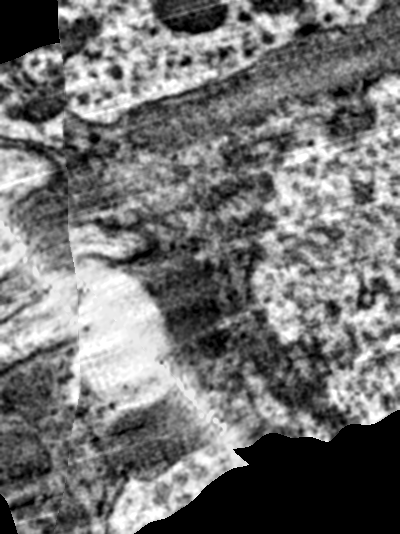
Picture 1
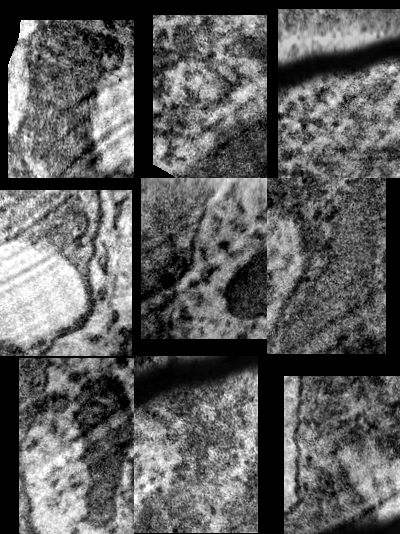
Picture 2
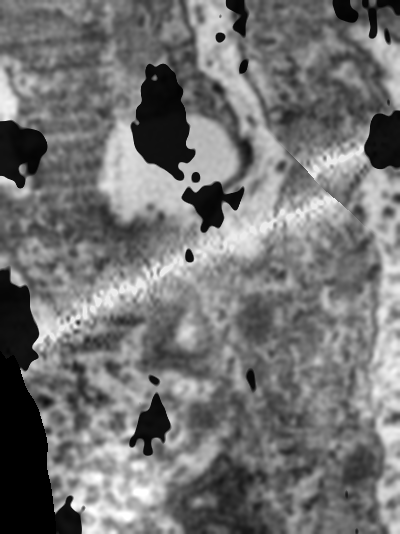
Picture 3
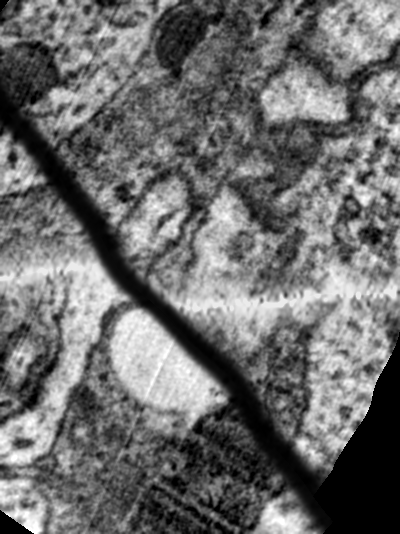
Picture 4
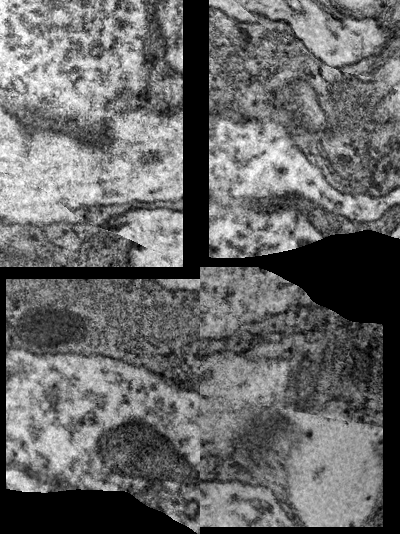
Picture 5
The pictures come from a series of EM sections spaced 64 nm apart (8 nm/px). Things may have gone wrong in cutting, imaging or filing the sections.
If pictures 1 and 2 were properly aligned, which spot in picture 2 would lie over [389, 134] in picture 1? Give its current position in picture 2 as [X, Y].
[278, 206]

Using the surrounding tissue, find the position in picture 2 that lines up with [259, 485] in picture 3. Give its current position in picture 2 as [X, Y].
[283, 207]

